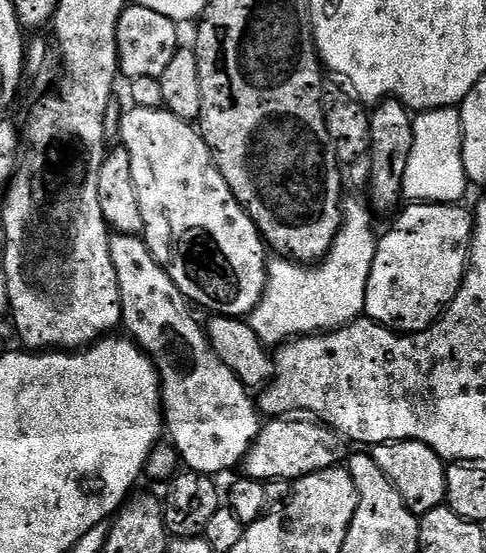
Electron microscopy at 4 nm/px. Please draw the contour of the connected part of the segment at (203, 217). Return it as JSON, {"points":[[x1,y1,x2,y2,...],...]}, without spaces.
{"points":[[135,106,120,120,119,138,123,141,120,143,129,152,131,167,133,168,133,188,137,188,137,204,141,204,141,220,143,221,141,237,146,242,151,255,157,260,157,264,161,264,167,269,167,275,171,277,173,284,177,284,177,288,181,288,181,292,186,296,187,301,196,307,204,306,205,309,212,310,210,313,215,316,246,319,255,311,257,304,263,298,263,293,267,291,269,254,265,249,262,234,253,224,251,217,243,210,243,205,233,196,229,184,225,184,225,176,221,176,221,172,216,168,215,161,205,144,203,135,192,123,173,116,165,108,154,110,153,108]]}

